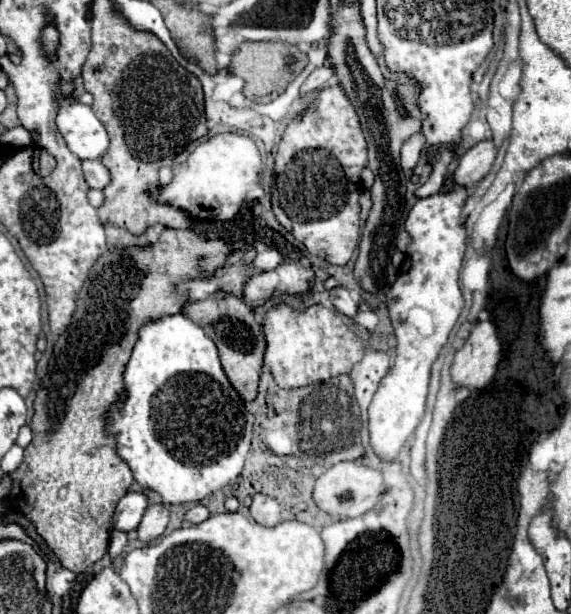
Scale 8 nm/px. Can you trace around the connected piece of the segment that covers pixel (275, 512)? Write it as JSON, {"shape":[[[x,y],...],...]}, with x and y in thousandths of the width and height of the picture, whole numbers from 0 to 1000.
{"shape":[[[447,803],[443,806],[443,819],[436,826],[440,842],[464,858],[482,858],[485,852],[492,852],[492,826],[489,819],[461,803]]]}

